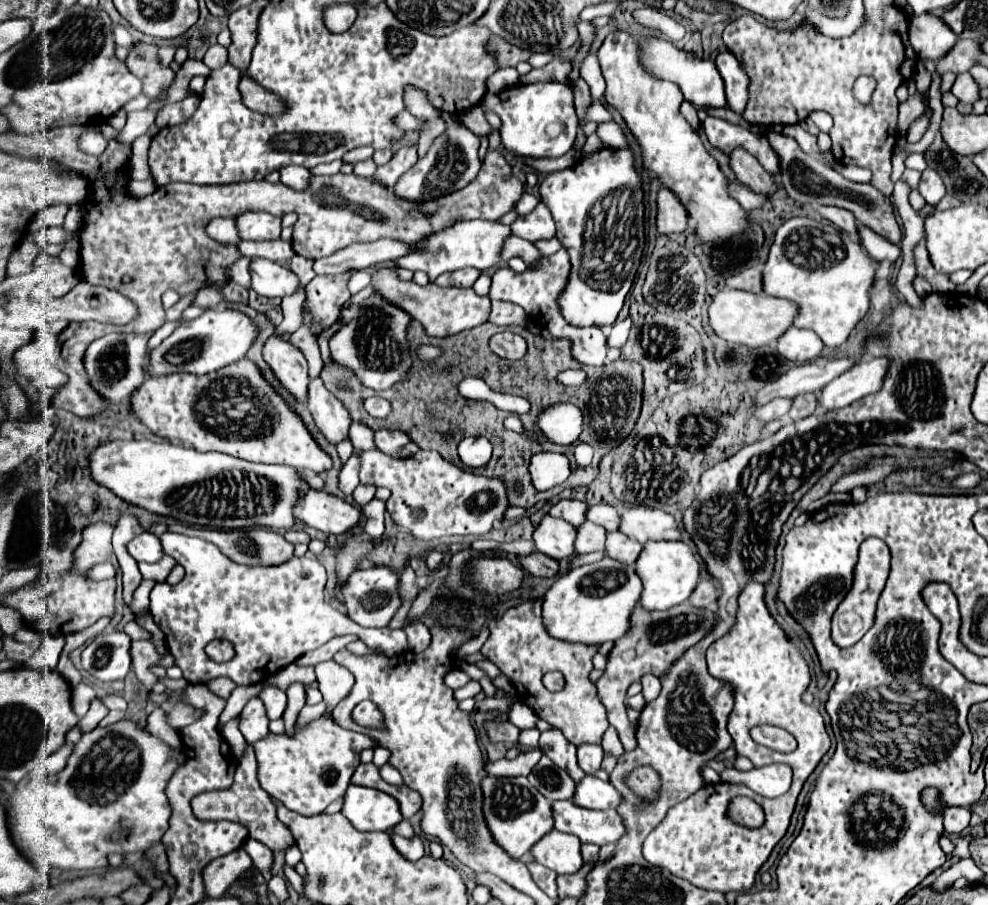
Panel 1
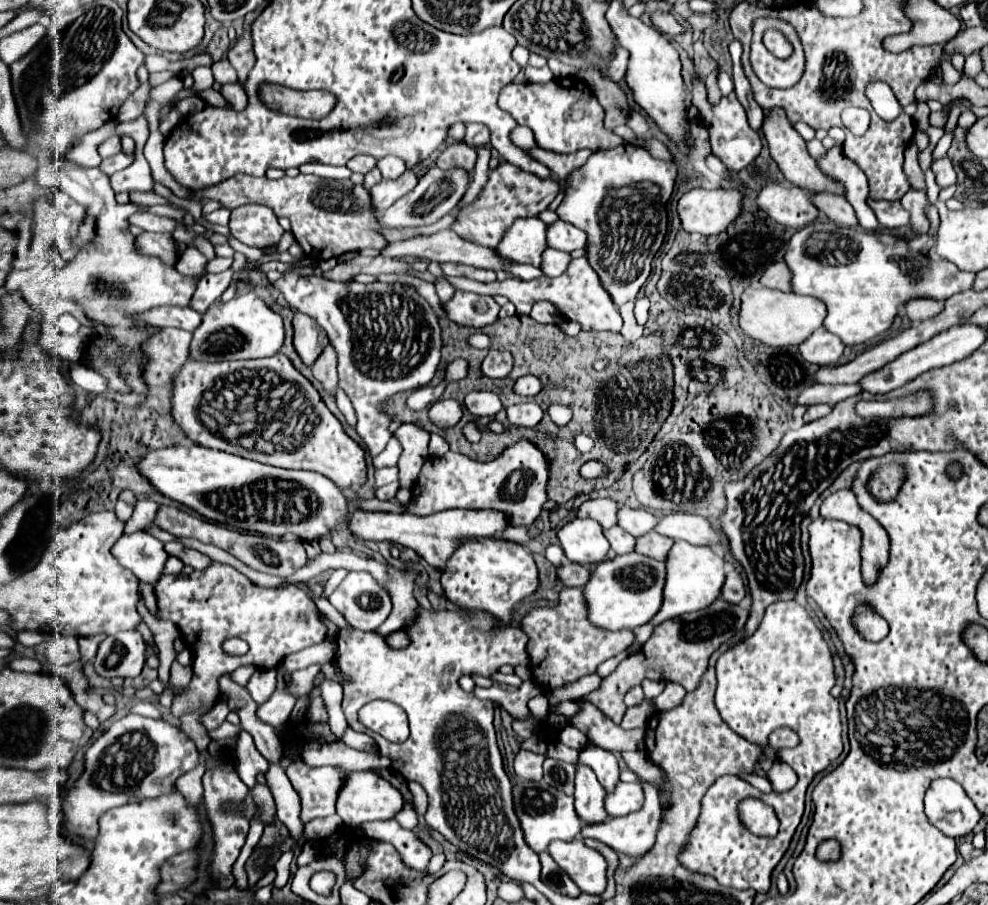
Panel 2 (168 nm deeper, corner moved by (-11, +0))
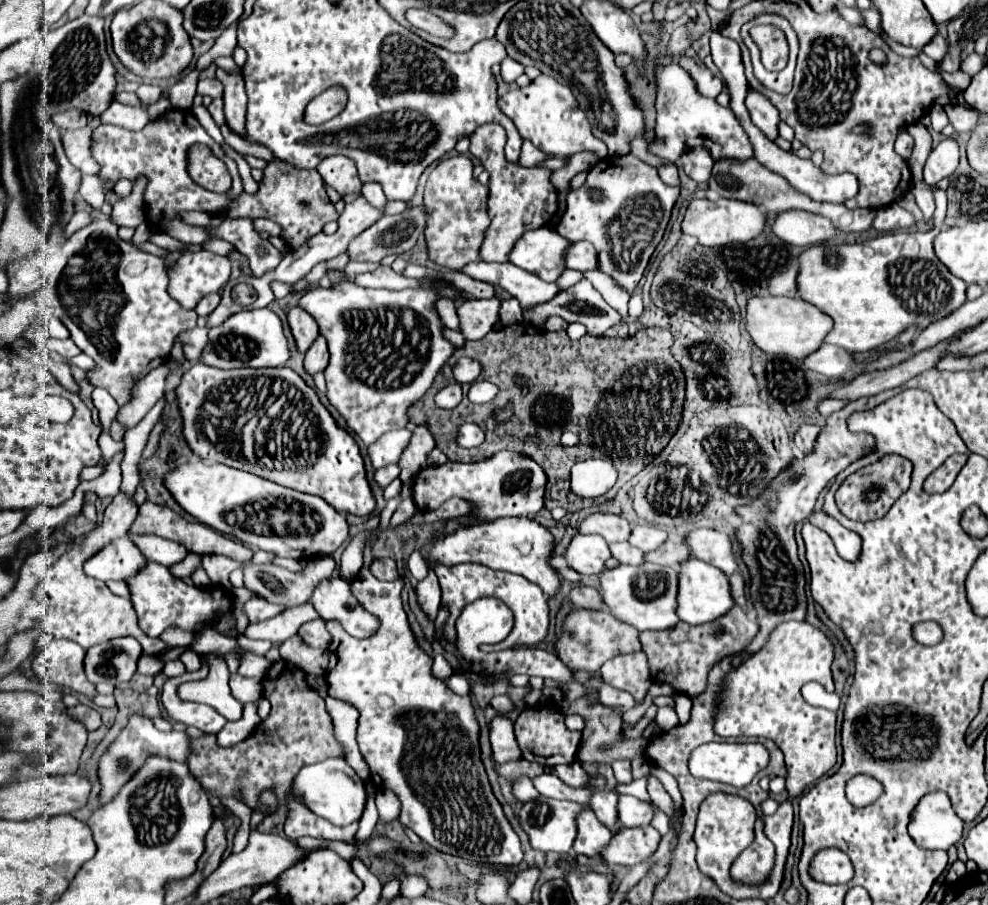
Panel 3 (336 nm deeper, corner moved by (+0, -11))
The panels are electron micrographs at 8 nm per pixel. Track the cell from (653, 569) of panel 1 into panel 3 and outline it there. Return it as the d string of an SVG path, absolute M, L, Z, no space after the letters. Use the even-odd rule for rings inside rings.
M689 559L679 569L679 619L689 625L703 625L713 619L723 617L735 607L729 579L723 571L717 567L701 561L701 559Z

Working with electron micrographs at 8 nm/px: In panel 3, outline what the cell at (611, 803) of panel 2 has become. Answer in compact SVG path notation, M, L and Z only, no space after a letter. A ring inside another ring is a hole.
M619 795L619 821L623 827L645 827L653 819L653 805L631 795Z

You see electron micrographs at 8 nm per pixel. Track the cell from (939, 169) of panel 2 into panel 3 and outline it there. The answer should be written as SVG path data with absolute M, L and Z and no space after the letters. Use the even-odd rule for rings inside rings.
M943 139L929 155L925 163L925 183L935 185L943 177L949 177L959 165L959 143L955 139Z

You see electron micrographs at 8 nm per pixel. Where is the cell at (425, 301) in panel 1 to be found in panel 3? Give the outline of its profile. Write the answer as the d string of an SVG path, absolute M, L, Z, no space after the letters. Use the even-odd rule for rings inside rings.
M497 297L493 299L469 299L457 307L461 319L461 333L469 341L483 339L493 325L499 321L499 305Z

